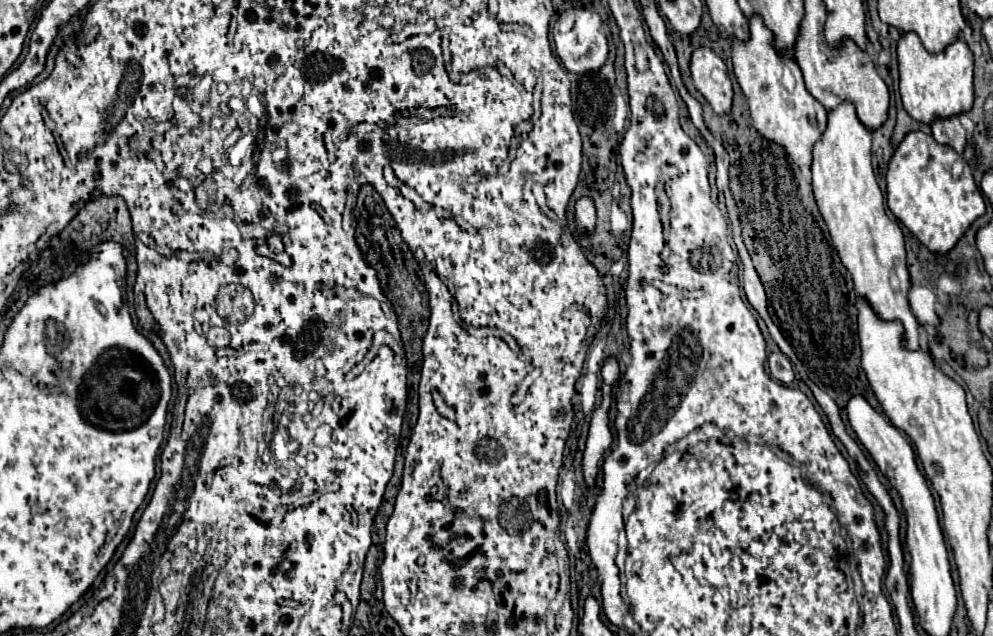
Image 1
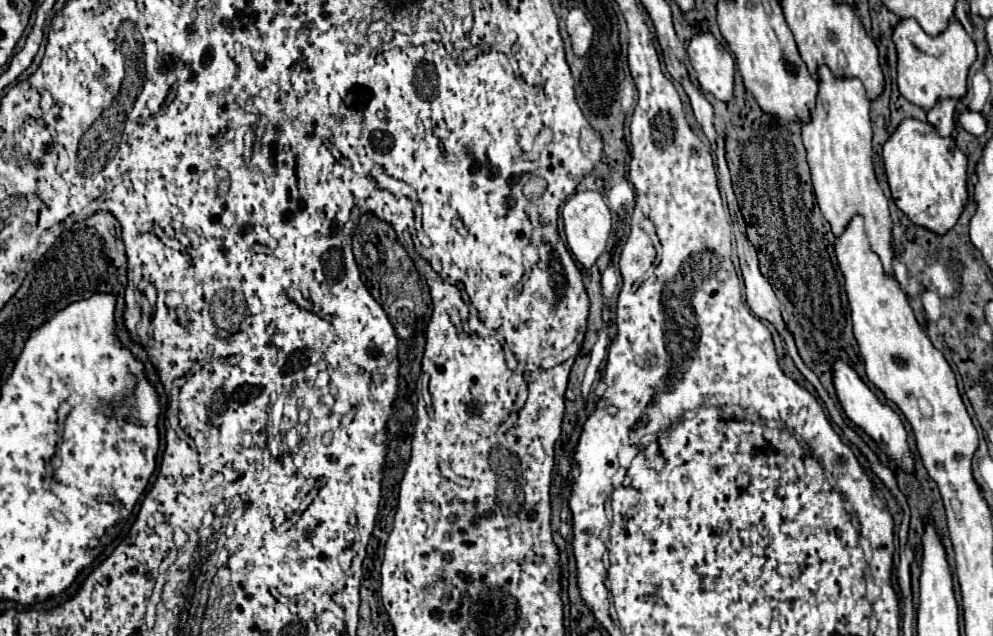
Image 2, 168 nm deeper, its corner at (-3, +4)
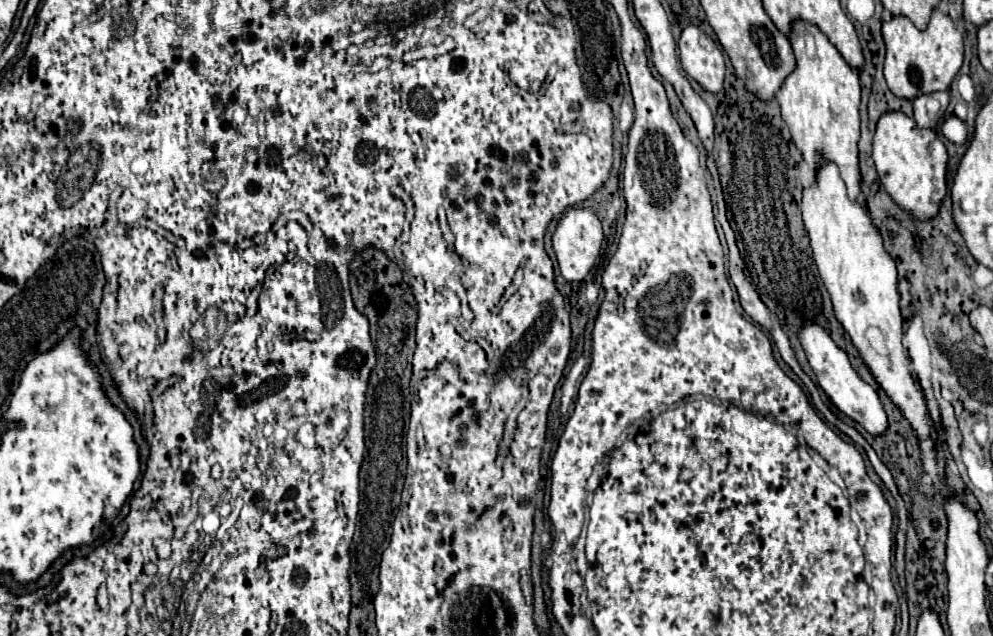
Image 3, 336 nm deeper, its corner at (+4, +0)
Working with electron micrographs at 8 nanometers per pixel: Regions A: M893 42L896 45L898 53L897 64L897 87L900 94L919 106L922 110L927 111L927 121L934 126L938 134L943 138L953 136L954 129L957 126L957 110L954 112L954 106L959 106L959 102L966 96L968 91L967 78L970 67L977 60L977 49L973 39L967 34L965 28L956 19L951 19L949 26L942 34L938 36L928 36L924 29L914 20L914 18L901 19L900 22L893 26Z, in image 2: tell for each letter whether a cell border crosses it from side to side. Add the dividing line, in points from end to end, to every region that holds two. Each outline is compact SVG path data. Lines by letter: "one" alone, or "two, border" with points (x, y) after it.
A: two, border (958, 102), (953, 98), (942, 98), (926, 110)

